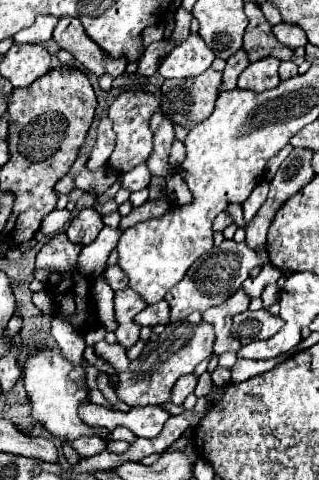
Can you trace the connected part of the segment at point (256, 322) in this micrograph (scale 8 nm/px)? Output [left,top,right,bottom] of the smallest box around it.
[233,309,283,345]

